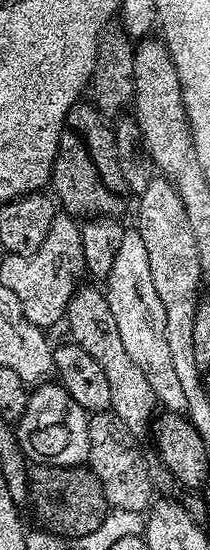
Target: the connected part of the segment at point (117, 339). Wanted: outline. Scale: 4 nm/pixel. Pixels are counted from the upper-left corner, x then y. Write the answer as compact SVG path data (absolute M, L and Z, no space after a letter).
M81 287L76 290L75 295L70 299L66 314L66 326L72 332L71 340L82 351L90 351L94 359L98 362L98 367L102 367L102 372L106 374L106 380L110 383L110 403L111 412L126 423L126 427L138 439L149 436L154 425L154 418L158 413L158 402L154 393L154 387L150 387L149 380L130 359L130 354L126 351L126 346L122 344L122 334L118 331L118 323L110 311L110 303L103 292L96 289Z

